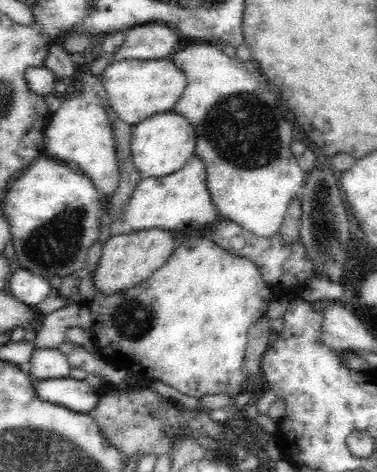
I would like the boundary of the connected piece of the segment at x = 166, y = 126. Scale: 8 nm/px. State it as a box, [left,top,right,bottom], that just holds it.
[131,109,196,178]

